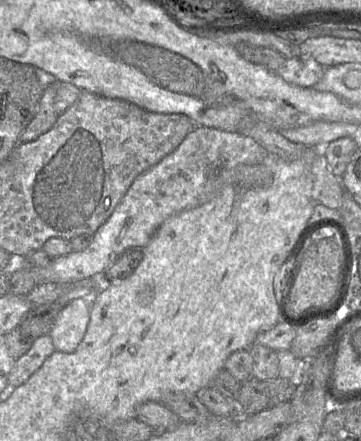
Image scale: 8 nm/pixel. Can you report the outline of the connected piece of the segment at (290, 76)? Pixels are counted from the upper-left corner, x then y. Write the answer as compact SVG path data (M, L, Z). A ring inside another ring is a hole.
M297 55L286 59L276 73L288 83L307 88L322 79L326 68L310 56Z

